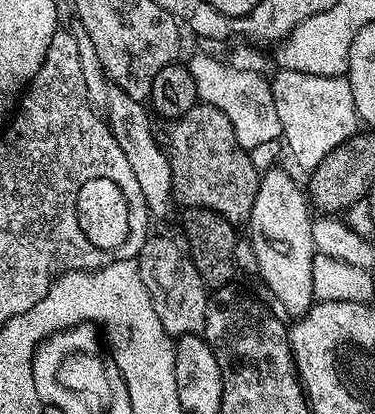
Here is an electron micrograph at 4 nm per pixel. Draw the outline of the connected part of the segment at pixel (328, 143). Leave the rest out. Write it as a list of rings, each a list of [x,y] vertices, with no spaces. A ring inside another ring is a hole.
[[[306,73],[306,144],[294,144],[294,149],[289,151],[292,160],[305,170],[312,170],[359,128],[349,79],[345,75],[326,77]]]

